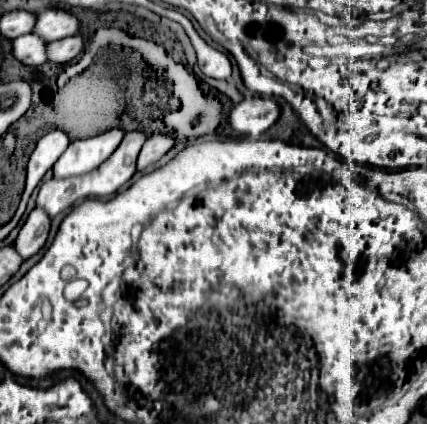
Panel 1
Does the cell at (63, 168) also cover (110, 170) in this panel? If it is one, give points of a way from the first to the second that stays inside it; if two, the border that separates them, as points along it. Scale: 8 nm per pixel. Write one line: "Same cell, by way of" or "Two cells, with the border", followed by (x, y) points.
Two cells, with the border (54, 177), (59, 179), (71, 178), (95, 171), (96, 168), (100, 167), (100, 164), (108, 160), (116, 151), (126, 132)

